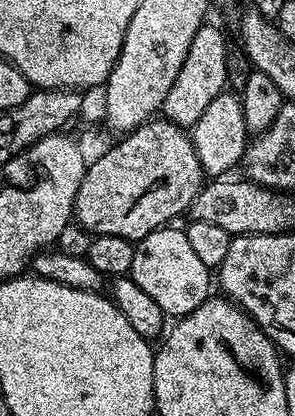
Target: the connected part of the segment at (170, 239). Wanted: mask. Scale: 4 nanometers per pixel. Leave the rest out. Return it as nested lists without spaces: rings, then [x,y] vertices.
[[[180,227],[157,228],[136,241],[133,249],[135,258],[131,262],[129,276],[139,286],[139,290],[145,291],[159,305],[159,310],[163,310],[166,317],[180,318],[191,314],[191,310],[209,299],[211,270],[203,266],[203,261],[195,255],[191,242],[187,242],[187,234]]]

